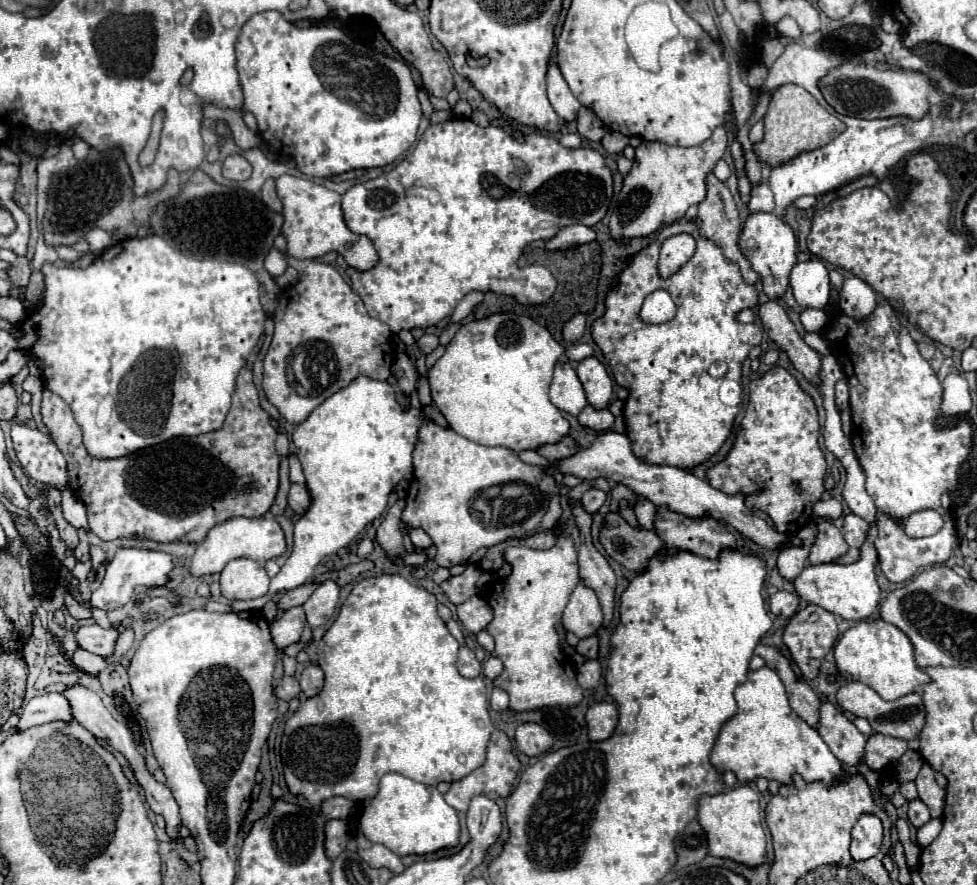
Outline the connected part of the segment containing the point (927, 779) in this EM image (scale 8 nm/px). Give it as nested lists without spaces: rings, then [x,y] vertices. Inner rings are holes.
[[[922,760],[922,768],[920,768],[920,772],[918,772],[914,782],[918,786],[920,800],[930,808],[932,818],[940,818],[942,816],[942,808],[944,808],[944,790],[936,784],[934,770],[928,766],[928,762]]]

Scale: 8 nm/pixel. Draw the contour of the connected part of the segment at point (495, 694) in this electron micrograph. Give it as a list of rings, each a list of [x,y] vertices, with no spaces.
[[[494,688],[492,690],[492,696],[490,696],[490,708],[496,710],[496,712],[502,712],[508,708],[508,694],[500,688]]]

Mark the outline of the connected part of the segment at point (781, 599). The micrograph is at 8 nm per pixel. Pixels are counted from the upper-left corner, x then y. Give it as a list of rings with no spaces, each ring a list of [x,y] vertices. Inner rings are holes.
[[[776,592],[774,596],[770,596],[770,612],[774,616],[782,616],[782,618],[792,618],[792,614],[796,614],[798,610],[798,598],[790,592]]]

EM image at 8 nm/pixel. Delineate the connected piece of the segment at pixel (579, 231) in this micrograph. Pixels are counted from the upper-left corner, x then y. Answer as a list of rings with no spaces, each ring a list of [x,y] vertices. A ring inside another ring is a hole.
[[[574,224],[574,226],[566,226],[564,230],[560,230],[560,234],[556,238],[545,243],[545,248],[547,250],[566,250],[570,246],[588,244],[592,240],[596,240],[596,232],[590,226]]]

